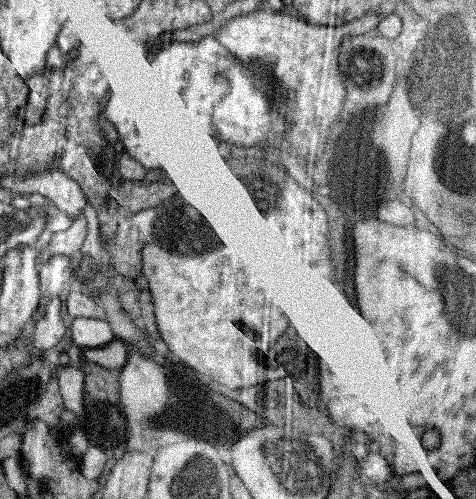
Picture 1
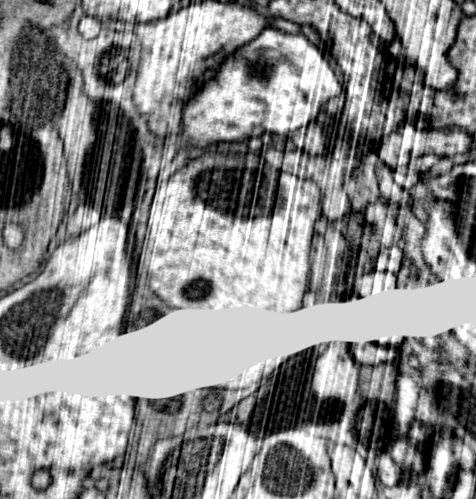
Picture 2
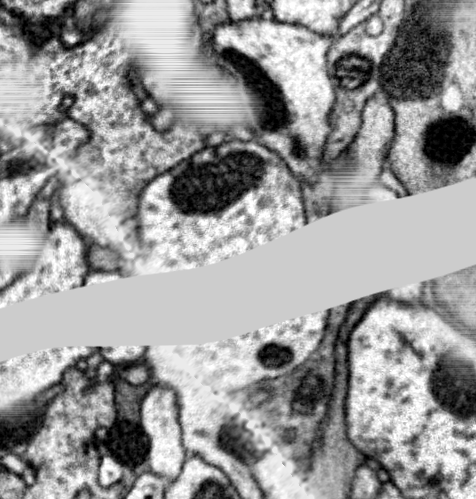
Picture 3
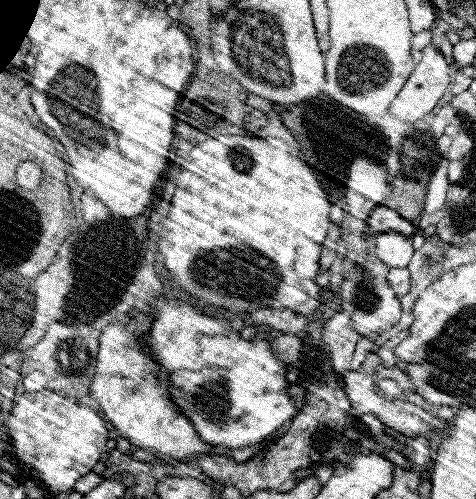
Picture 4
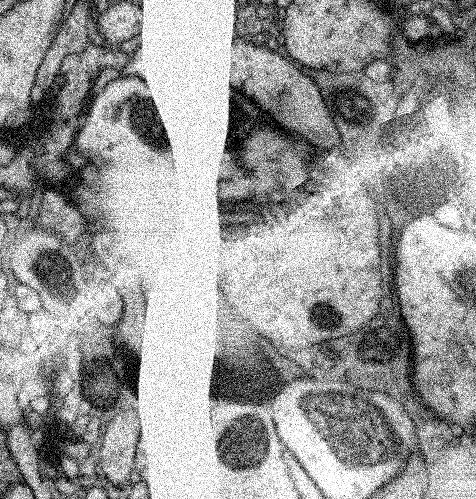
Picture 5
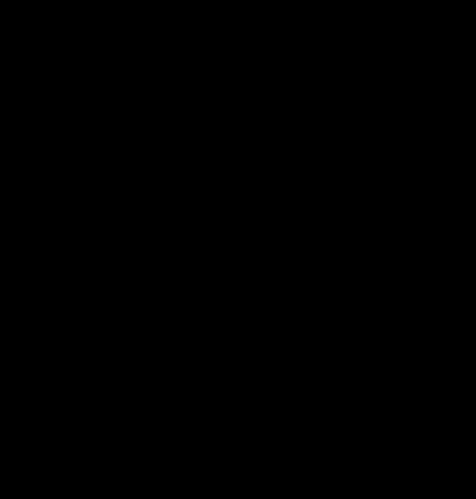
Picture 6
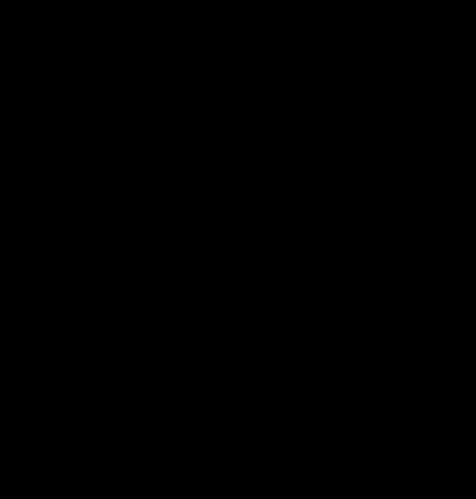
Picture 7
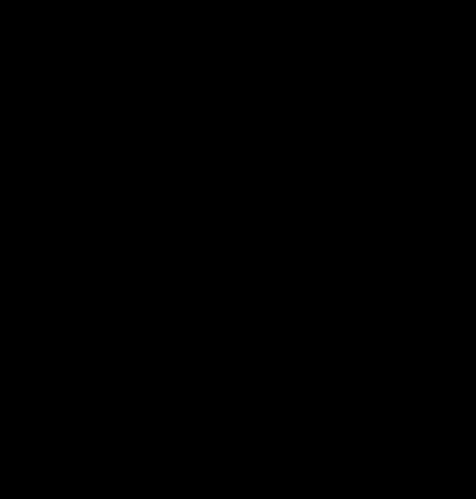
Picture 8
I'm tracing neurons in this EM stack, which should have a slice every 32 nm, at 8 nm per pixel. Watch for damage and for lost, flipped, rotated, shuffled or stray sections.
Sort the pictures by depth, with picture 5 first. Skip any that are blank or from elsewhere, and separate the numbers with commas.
5, 4, 2, 1, 3

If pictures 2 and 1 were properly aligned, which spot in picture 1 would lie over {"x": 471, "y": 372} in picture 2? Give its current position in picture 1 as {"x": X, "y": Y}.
{"x": 6, "y": 367}

